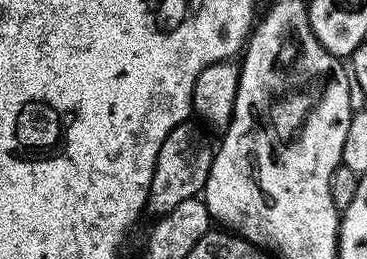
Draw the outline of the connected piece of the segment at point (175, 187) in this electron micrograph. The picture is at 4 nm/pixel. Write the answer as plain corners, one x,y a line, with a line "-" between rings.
186,121
171,129
171,133
167,133
167,141
163,141
159,149
155,173
151,177
147,211
148,214
153,214
153,217
171,213
175,205
188,199
196,199
204,192
205,182
211,173
215,147
212,142
209,144
208,137
200,129
202,130
196,122

